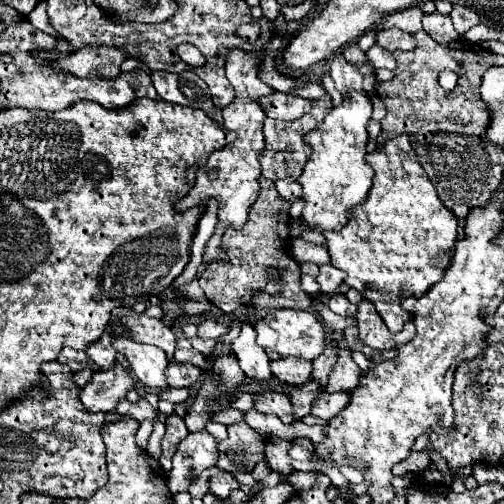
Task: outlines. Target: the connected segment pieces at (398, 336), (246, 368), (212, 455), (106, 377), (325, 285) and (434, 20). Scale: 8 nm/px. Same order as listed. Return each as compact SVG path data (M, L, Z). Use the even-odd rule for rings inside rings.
M367 299L361 301L355 319L359 329L359 339L373 349L393 349L401 341L411 341L415 337L413 321L407 321L401 333L391 333L383 323L383 319L379 317L379 313L375 311L375 307Z
M243 323L241 325L241 333L239 337L233 341L233 351L235 357L239 361L239 367L243 369L243 373L249 379L255 381L269 381L271 379L271 371L269 371L269 357L265 353L263 347L257 345L257 333L253 329L253 325Z
M205 429L199 433L189 433L181 443L173 457L173 469L167 479L167 487L171 493L187 491L191 481L199 477L205 469L215 467L219 459L217 441Z
M117 363L109 371L93 373L91 381L81 389L79 397L89 413L109 413L121 399L125 399L127 391L133 389L133 385L135 383L129 373Z
M321 265L319 269L321 269L321 273L317 277L317 283L321 285L321 291L325 295L333 295L333 291L343 283L345 273L341 269L335 269L333 265Z
M439 11L429 13L429 15L423 17L423 29L431 39L435 39L437 43L443 43L443 45L447 45L447 43L451 43L451 41L455 41L459 37L457 31L453 29L451 17L441 15Z

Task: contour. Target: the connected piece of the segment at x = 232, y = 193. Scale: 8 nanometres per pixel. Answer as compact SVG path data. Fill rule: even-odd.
M233 49L231 53L227 53L225 69L227 69L227 79L235 89L235 99L223 109L223 119L225 119L223 125L237 133L237 141L227 145L227 149L215 151L209 157L207 165L203 169L199 169L197 183L191 189L191 193L175 203L175 211L179 211L179 213L187 211L187 209L193 209L193 207L205 207L209 203L209 199L215 199L217 207L219 207L219 211L217 211L219 223L215 227L215 235L207 241L207 249L203 253L203 265L199 267L197 279L201 277L201 273L213 261L227 261L225 251L221 247L223 233L225 233L227 227L233 227L233 229L239 231L245 225L245 221L249 217L249 207L255 203L255 199L259 195L259 181L257 181L261 177L259 155L265 149L265 137L261 133L261 127L263 127L263 121L265 121L265 113L259 107L259 97L261 97L261 93L271 93L273 91L269 85L265 85L257 77L261 59L263 59L263 53L245 53L241 49ZM209 171L215 171L217 175L211 179Z

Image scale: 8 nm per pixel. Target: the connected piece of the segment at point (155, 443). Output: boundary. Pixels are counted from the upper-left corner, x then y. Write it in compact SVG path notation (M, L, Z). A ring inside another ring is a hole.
M156 421L153 428L146 450L149 455L158 460L162 453L161 442L165 435L166 427L160 421Z

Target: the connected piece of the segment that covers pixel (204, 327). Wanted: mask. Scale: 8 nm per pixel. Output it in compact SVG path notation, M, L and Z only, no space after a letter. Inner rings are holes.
M203 321L201 325L199 325L199 337L203 337L203 339L207 339L207 337L221 337L223 333L227 333L229 331L229 327L225 325L225 323L217 323L217 321Z

